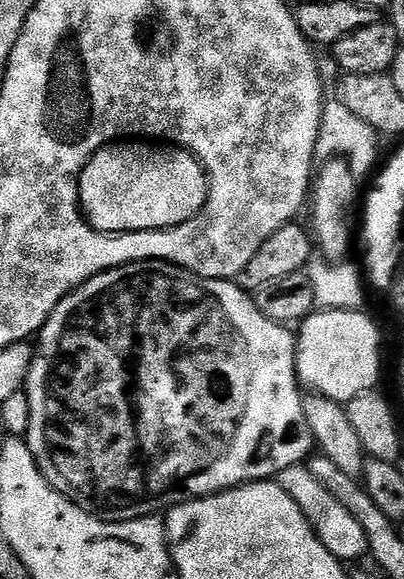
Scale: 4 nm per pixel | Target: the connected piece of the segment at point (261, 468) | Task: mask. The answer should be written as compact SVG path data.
M141 260L139 264L125 264L101 272L68 293L37 334L34 361L28 370L24 391L32 410L32 422L28 422L24 439L32 450L32 458L36 458L42 477L76 506L101 520L153 516L167 506L199 496L213 496L225 488L270 480L286 467L301 465L316 448L302 409L304 392L298 378L295 333L287 325L277 324L260 314L253 295L241 283L205 280L203 276L186 272L175 264L165 264L163 260Z

